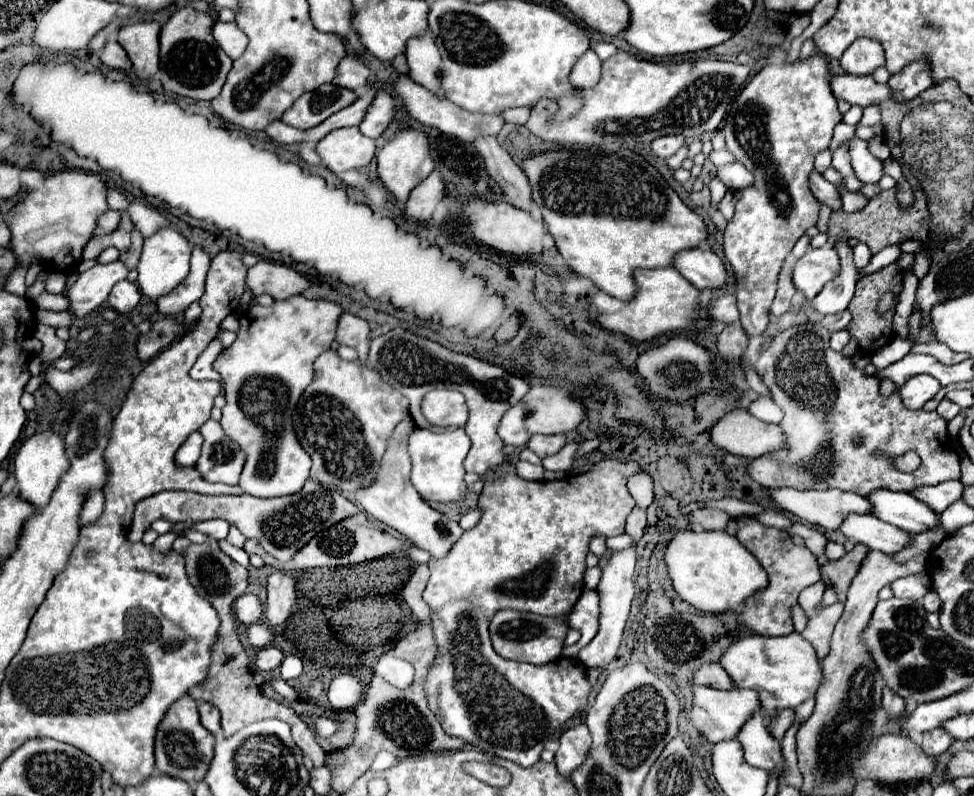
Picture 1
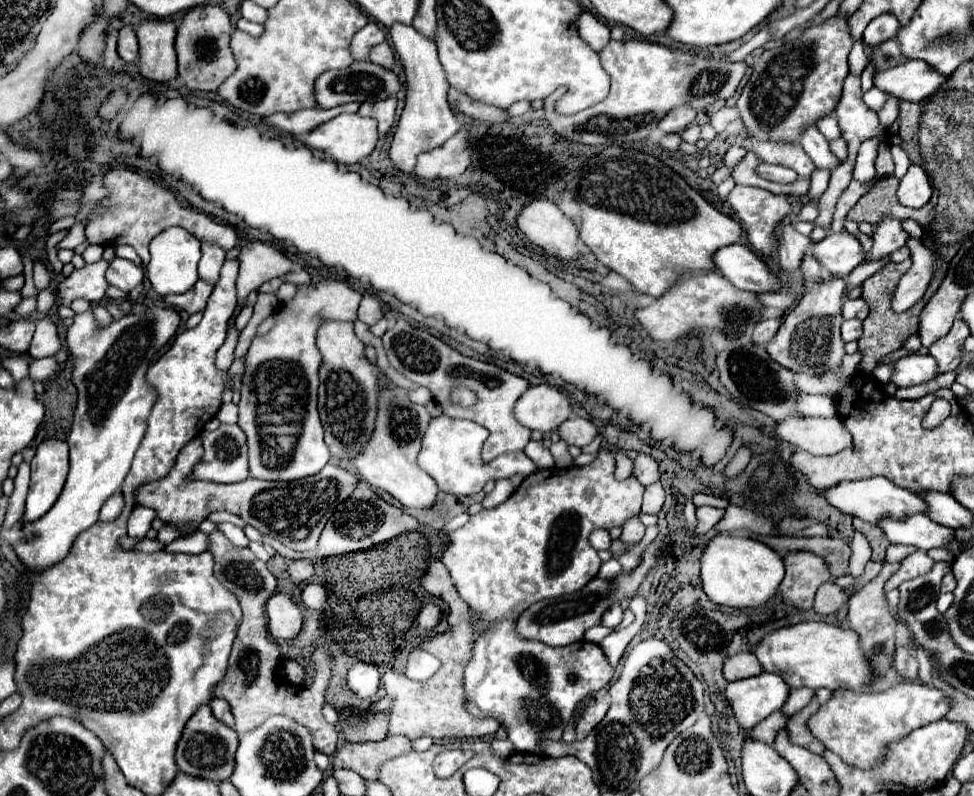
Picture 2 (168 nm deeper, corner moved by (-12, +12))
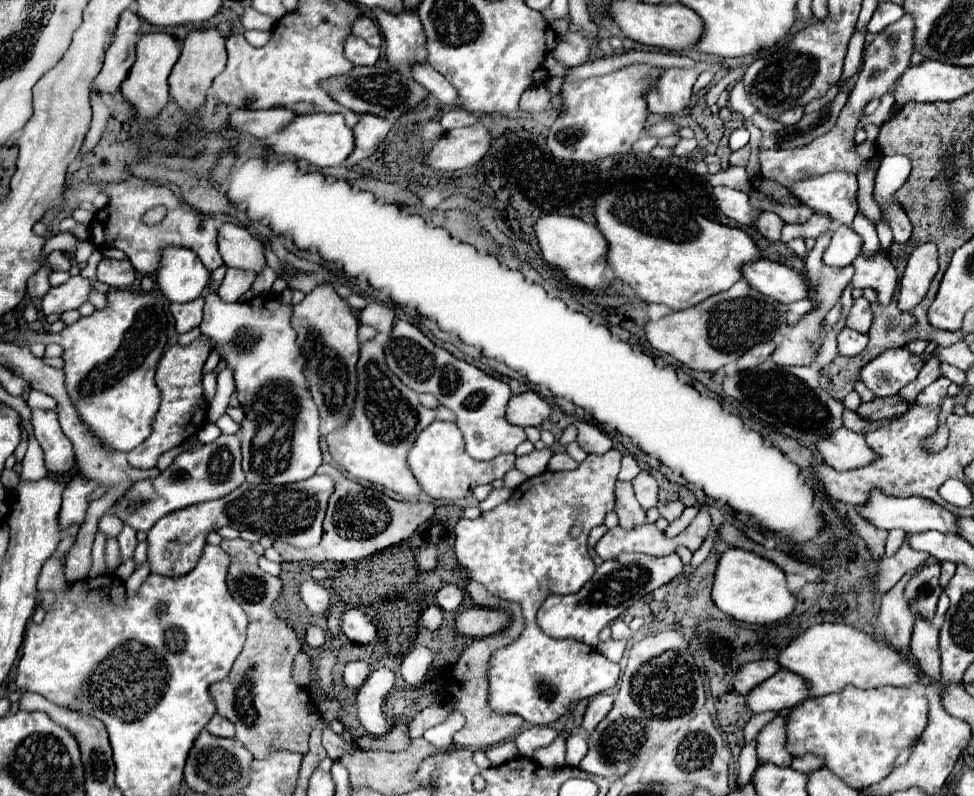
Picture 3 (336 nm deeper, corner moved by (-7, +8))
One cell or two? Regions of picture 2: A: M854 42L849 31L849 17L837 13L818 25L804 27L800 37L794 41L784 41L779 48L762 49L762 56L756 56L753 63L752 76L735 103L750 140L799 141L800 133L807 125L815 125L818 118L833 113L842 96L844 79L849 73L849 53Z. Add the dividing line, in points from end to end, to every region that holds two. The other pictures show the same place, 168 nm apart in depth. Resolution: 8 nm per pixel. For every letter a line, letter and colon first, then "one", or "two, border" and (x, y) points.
A: one

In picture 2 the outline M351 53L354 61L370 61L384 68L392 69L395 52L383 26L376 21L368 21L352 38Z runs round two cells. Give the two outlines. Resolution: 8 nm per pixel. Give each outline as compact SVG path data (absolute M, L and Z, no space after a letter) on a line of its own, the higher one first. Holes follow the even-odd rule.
M368 21L352 38L351 53L354 61L369 61L369 53L373 46L388 40L383 26L376 21Z
M390 40L381 42L380 45L373 46L369 53L369 61L372 64L379 64L384 68L392 69L395 63L395 52L390 45Z

